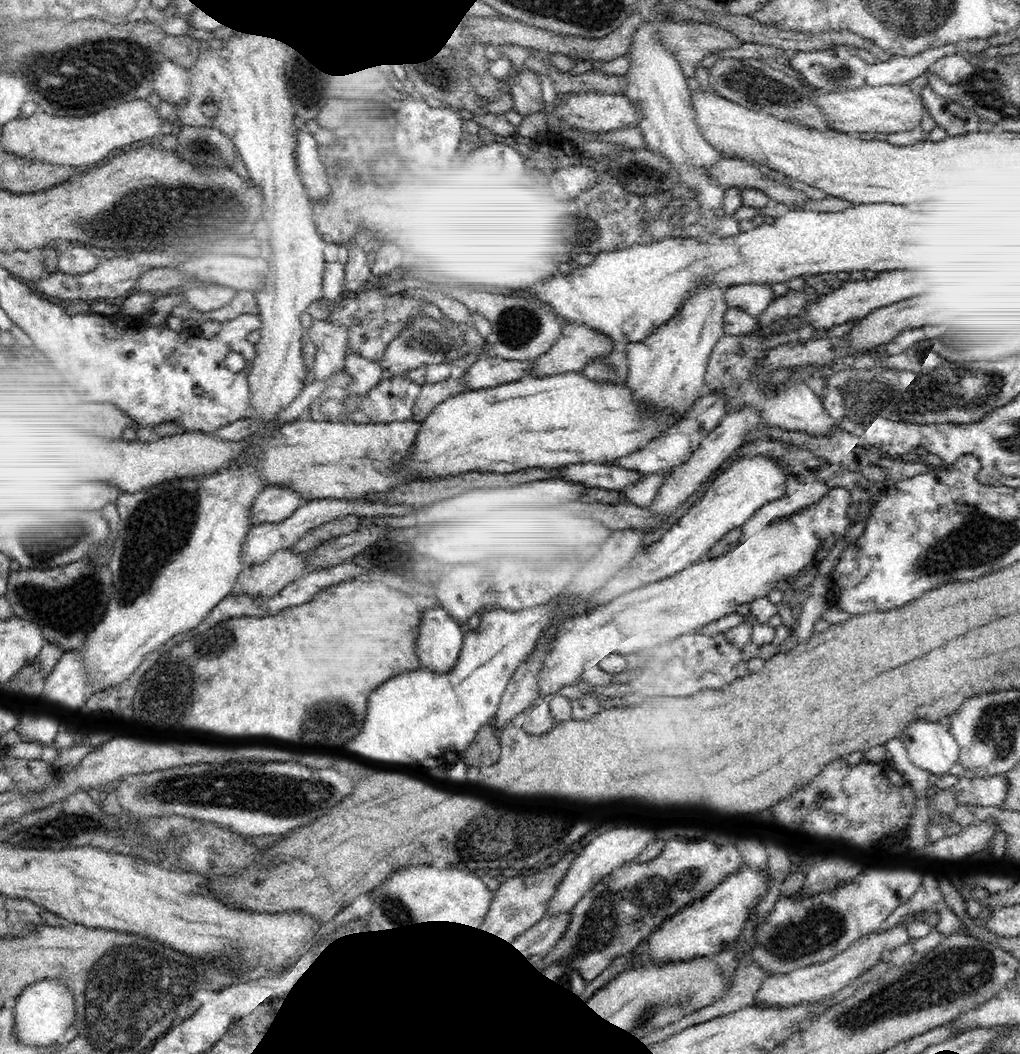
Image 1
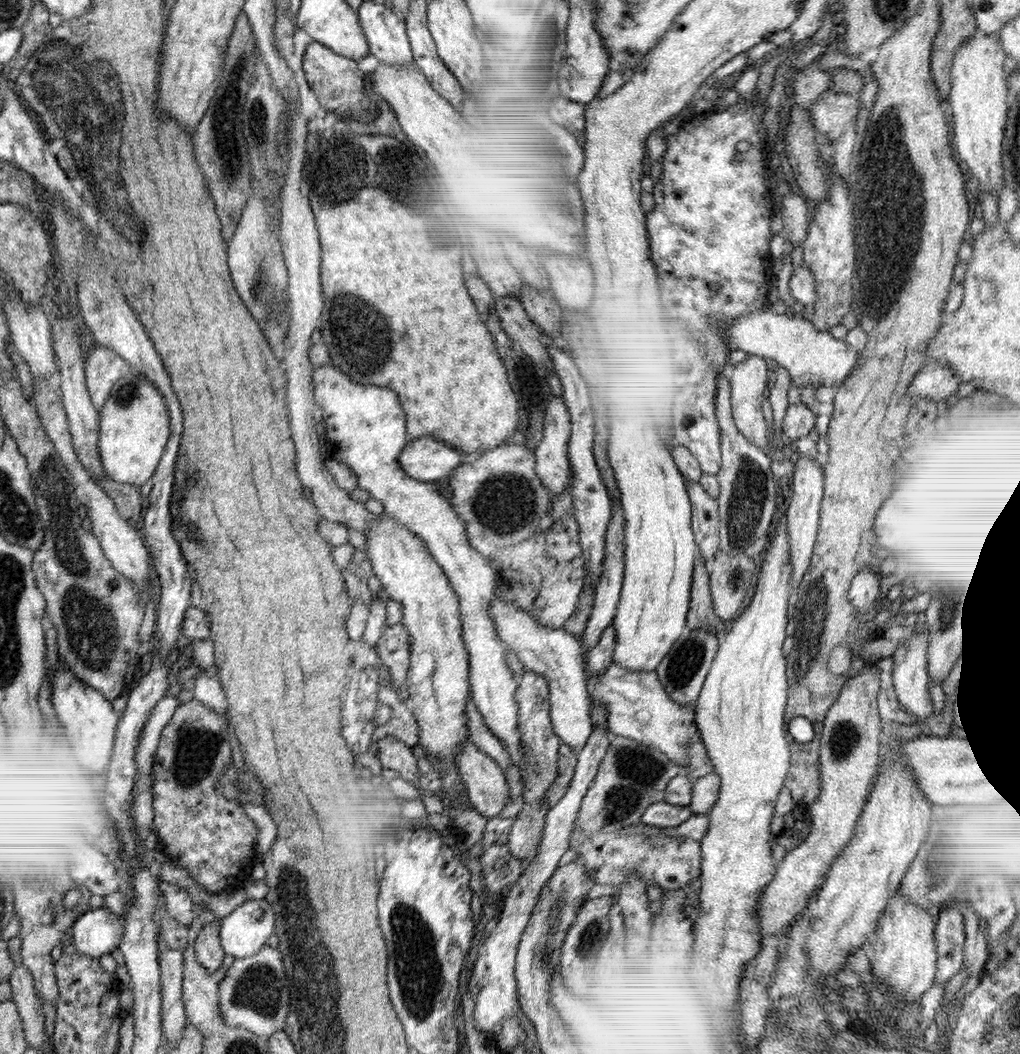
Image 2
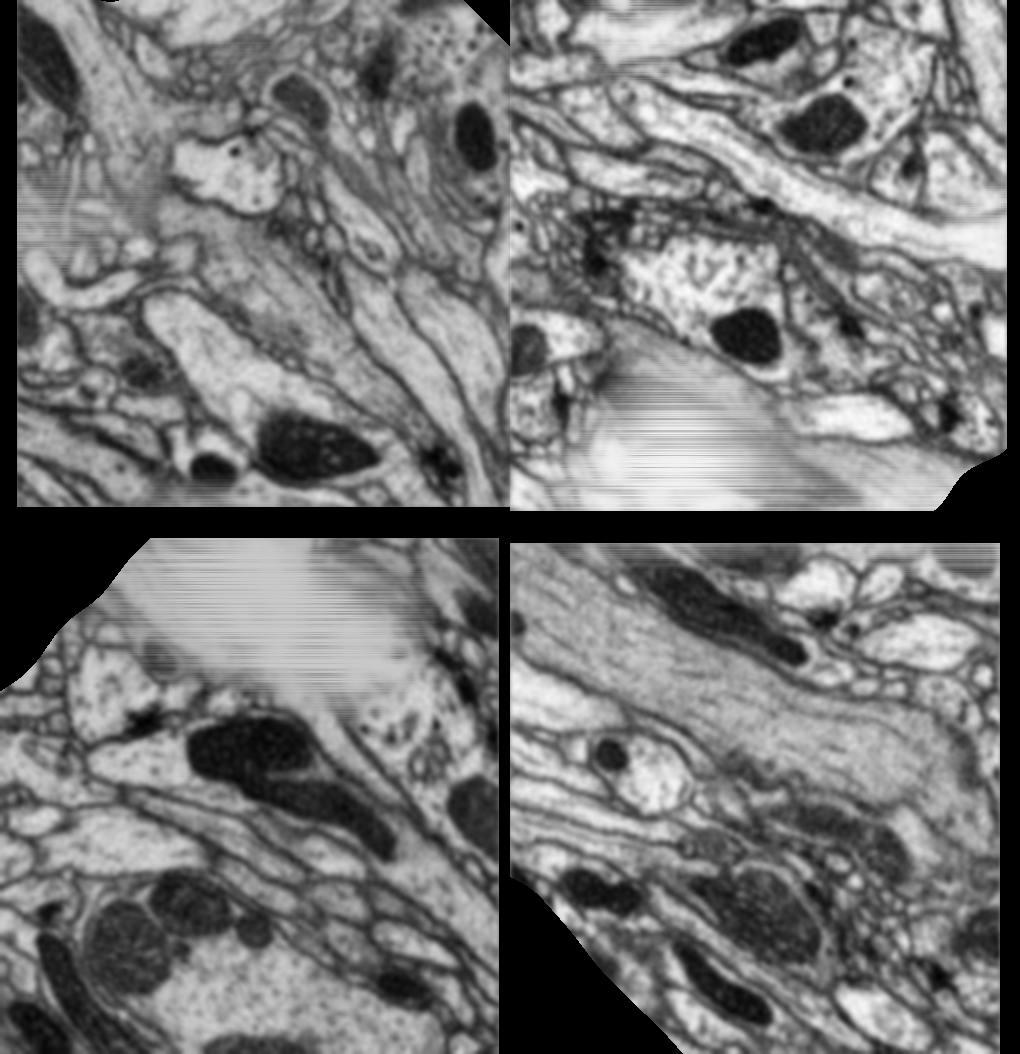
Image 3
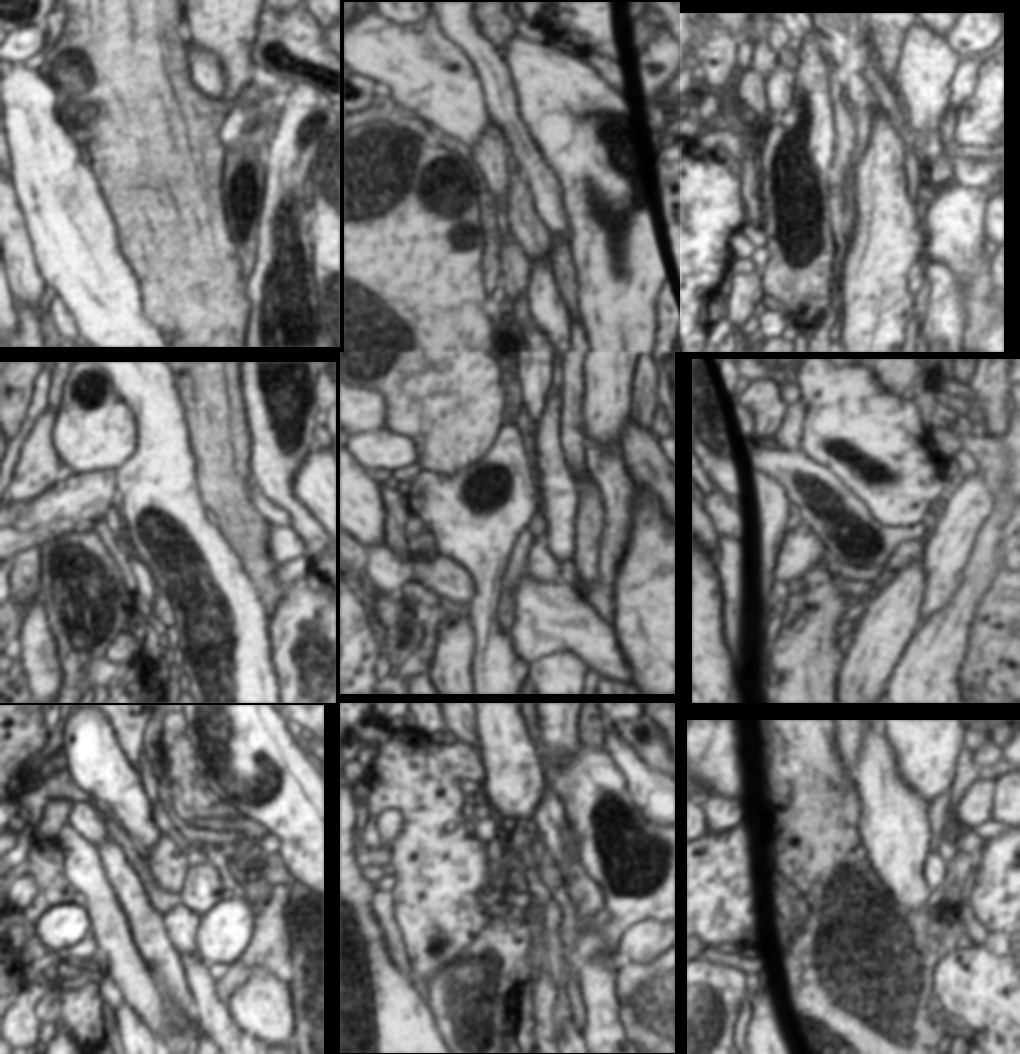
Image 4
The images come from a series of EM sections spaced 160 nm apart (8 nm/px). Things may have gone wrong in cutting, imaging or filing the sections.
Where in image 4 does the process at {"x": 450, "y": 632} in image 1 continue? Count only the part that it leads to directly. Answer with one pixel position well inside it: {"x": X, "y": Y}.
{"x": 384, "y": 449}

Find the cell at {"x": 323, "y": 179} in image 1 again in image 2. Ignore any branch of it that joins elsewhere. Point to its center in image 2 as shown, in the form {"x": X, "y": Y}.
{"x": 934, "y": 381}

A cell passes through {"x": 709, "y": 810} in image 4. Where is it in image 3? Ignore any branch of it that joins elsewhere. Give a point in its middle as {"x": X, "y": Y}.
{"x": 824, "y": 27}

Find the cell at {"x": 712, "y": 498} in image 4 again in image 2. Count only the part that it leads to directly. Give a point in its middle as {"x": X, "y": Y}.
{"x": 730, "y": 583}

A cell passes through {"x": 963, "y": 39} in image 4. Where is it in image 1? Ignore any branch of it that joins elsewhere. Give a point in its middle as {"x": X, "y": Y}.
{"x": 1, "y": 97}

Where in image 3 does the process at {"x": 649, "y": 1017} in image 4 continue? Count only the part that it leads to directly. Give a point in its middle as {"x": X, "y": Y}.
{"x": 955, "y": 182}

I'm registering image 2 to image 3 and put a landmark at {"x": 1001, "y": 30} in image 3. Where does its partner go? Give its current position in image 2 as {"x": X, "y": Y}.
{"x": 766, "y": 937}

